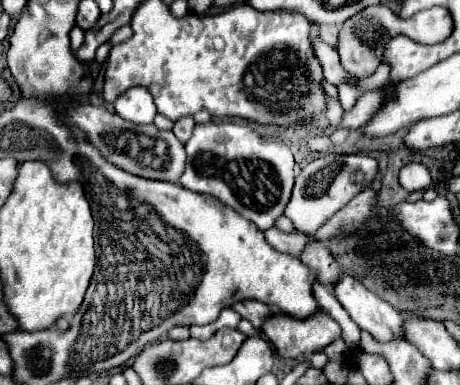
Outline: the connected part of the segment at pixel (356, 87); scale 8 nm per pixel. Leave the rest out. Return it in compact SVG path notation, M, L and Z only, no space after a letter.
M381 64L381 66L373 72L373 76L369 76L369 78L355 78L355 76L349 76L347 82L337 84L339 102L341 102L343 110L351 110L351 108L355 106L357 98L363 96L365 92L375 90L375 88L381 88L383 84L387 84L387 82L385 82L385 76L389 74L387 70L389 70L387 64Z

